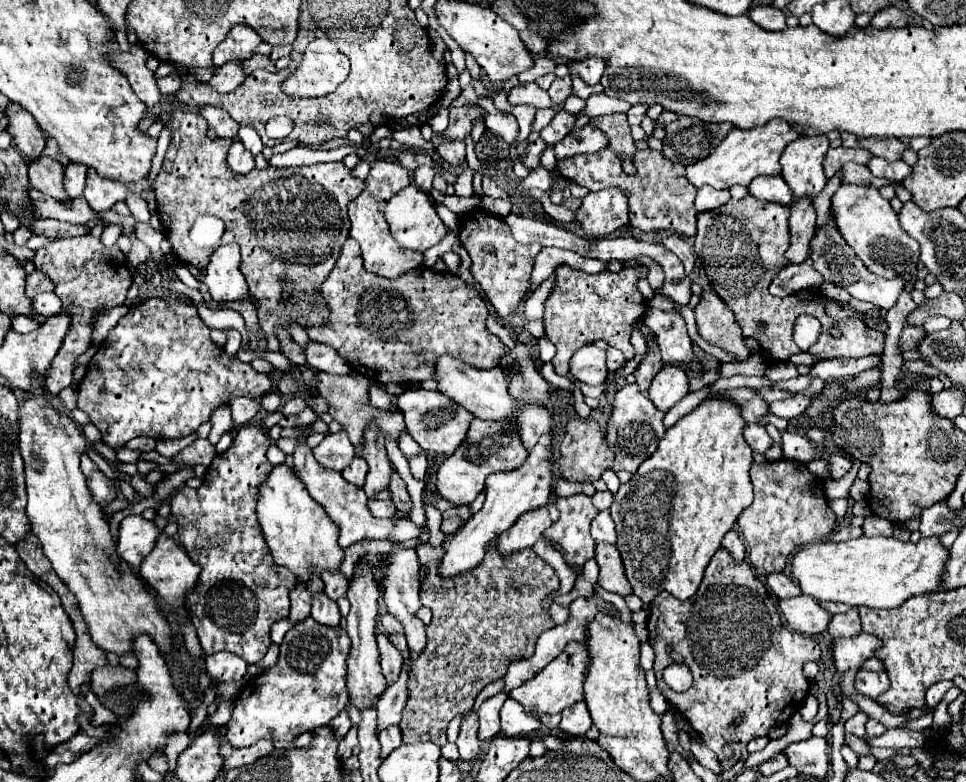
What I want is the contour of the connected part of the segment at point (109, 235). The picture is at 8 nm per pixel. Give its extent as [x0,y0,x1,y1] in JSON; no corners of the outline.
[100,224,120,248]

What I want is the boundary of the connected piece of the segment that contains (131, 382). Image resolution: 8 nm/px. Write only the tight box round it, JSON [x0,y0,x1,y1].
[78,298,272,450]

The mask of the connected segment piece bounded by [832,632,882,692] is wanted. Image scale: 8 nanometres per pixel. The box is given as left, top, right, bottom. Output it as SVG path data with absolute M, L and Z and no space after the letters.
M860 632L856 636L848 638L834 638L832 640L832 652L836 662L836 674L834 674L834 690L840 690L840 674L850 668L860 668L864 660L868 660L878 648L882 646L880 640L876 640L872 634Z

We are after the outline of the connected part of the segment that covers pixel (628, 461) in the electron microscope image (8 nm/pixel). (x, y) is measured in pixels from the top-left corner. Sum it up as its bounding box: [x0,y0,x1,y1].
[606,384,666,472]

